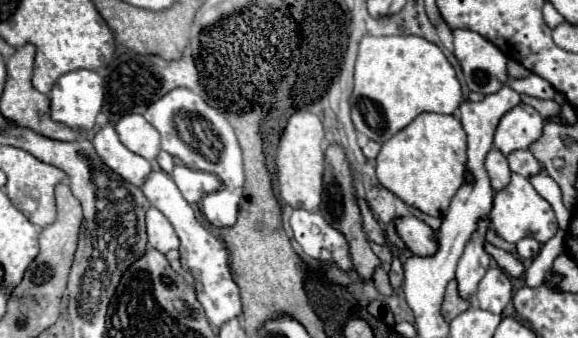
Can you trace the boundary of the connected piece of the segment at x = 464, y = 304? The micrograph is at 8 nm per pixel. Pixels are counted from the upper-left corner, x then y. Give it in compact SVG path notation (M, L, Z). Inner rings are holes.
M452 280L446 288L446 296L444 296L444 304L442 304L442 316L446 318L446 322L450 322L452 318L456 318L458 314L462 314L468 308L470 308L470 300L460 296L458 282Z

